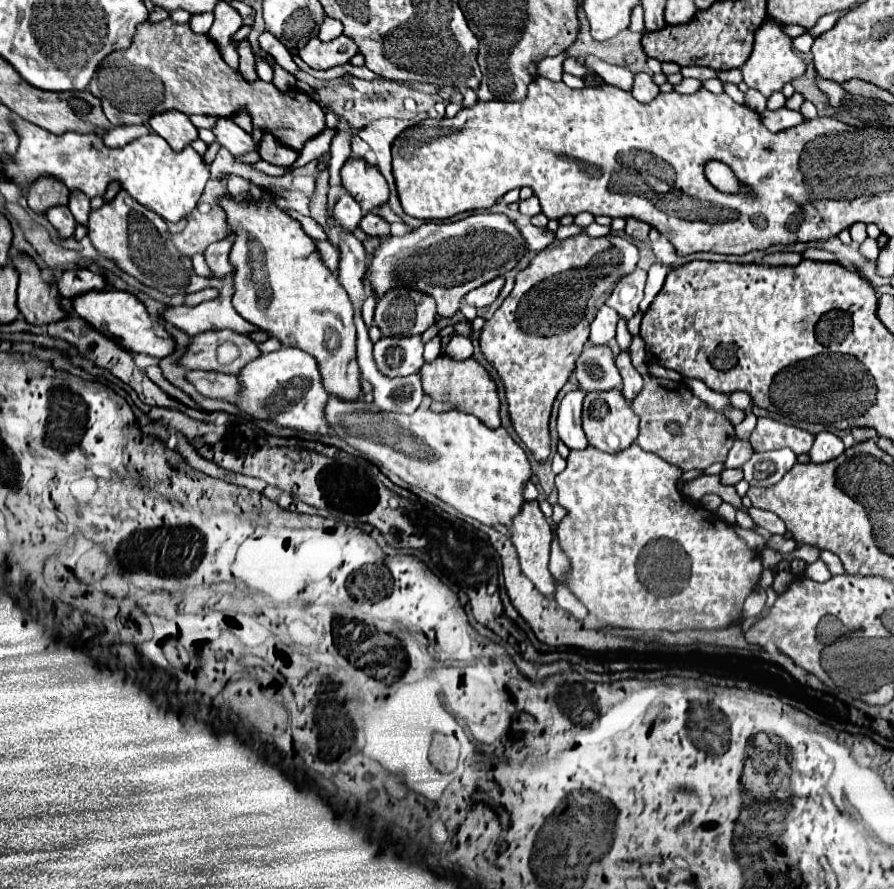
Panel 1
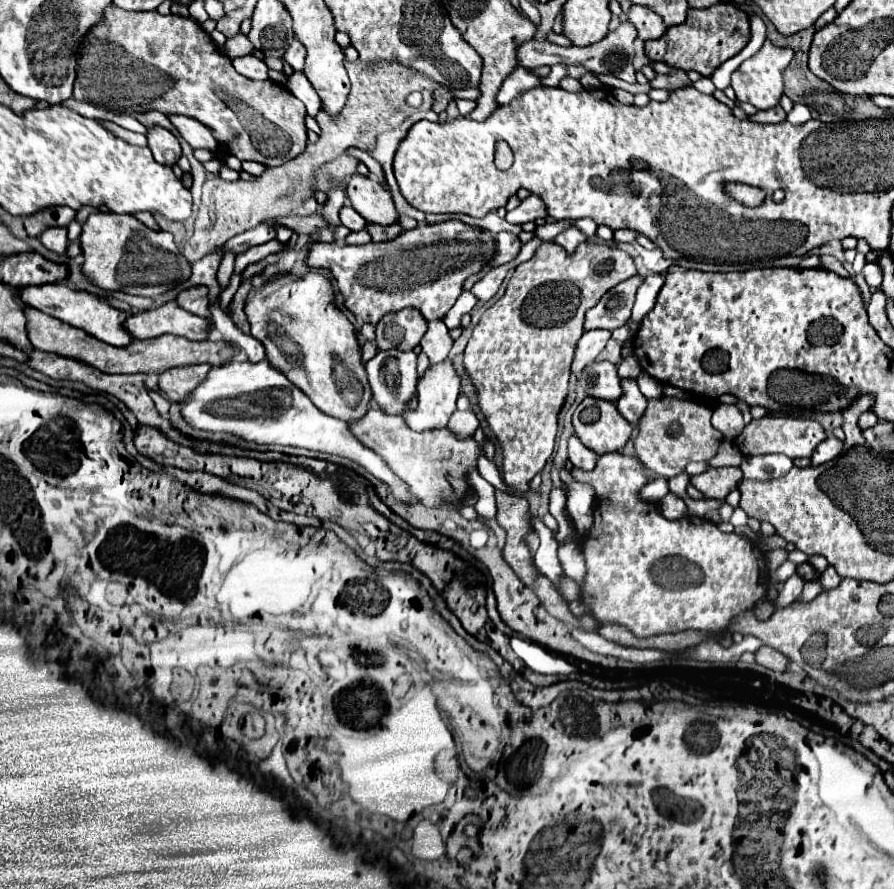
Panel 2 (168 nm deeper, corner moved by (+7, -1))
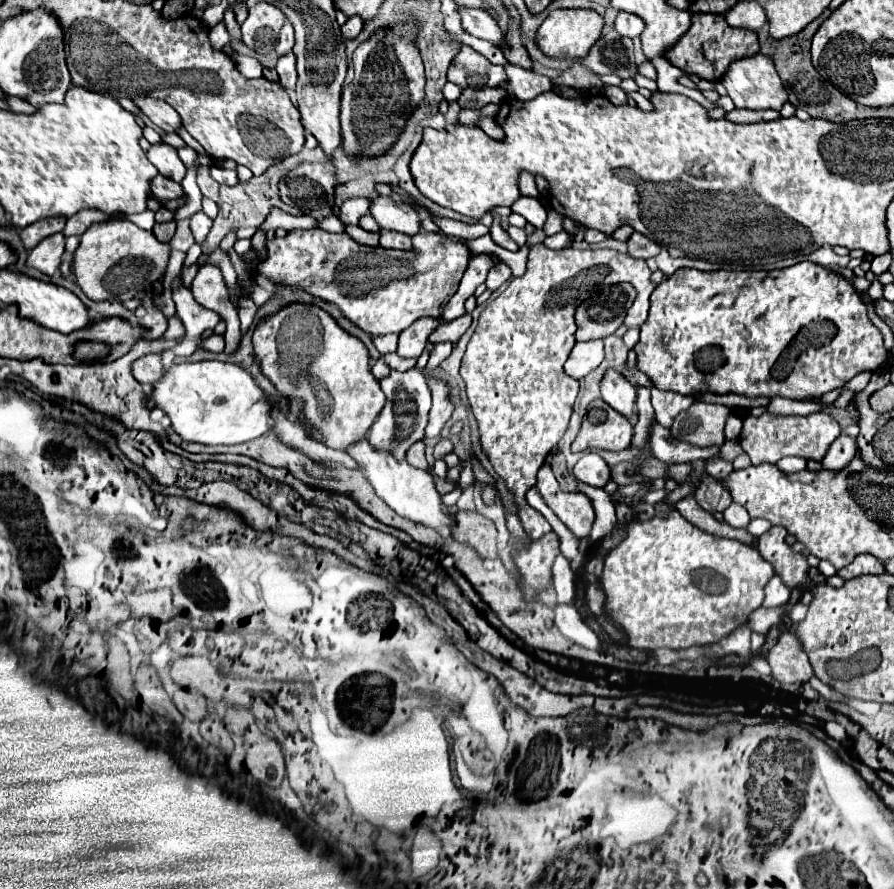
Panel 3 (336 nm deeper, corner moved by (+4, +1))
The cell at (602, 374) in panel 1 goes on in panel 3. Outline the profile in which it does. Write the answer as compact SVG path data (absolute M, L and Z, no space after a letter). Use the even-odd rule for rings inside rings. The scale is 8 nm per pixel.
M607 370L605 378L601 380L601 396L619 414L623 414L629 420L635 420L635 416L637 416L637 410L635 410L637 408L635 406L637 390L617 370Z

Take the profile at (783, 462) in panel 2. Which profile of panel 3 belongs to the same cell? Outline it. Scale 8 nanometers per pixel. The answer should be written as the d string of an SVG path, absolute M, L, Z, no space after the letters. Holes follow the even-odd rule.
M783 458L781 462L777 462L777 466L783 472L801 472L807 468L807 460L805 458Z

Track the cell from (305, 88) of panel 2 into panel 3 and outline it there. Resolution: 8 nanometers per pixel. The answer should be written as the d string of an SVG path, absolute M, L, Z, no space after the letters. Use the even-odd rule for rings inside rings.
M287 52L283 56L279 56L277 60L277 74L279 74L279 82L283 88L287 90L295 90L295 82L297 82L297 70L295 70L295 54Z

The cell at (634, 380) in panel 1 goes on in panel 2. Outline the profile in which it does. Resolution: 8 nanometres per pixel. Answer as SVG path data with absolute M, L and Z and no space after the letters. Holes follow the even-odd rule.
M622 380L622 396L616 400L616 406L630 424L638 422L638 416L646 408L646 396L640 392L636 380Z

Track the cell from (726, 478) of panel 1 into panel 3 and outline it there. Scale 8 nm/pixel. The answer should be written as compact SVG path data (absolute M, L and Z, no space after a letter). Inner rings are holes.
M705 476L695 490L695 500L705 512L723 512L733 500L725 486L713 476Z

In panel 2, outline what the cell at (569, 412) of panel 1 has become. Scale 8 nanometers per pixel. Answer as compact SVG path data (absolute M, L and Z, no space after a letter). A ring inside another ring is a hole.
M574 434L568 438L568 458L574 466L582 468L582 470L590 470L594 468L594 460L596 460L596 452L586 448Z

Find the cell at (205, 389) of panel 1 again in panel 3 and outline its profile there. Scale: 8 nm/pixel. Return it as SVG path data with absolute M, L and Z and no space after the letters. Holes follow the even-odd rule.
M147 354L131 364L131 374L139 384L153 384L161 374L165 372L165 366L161 364L161 358L157 354Z

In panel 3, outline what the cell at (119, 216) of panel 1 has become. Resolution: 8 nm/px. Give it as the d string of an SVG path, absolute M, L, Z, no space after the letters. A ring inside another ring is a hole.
M115 220L93 224L83 236L73 254L73 274L79 288L87 298L95 302L103 300L131 300L137 292L143 292L145 282L157 282L167 268L171 246L159 242L153 232L141 230L133 222Z

